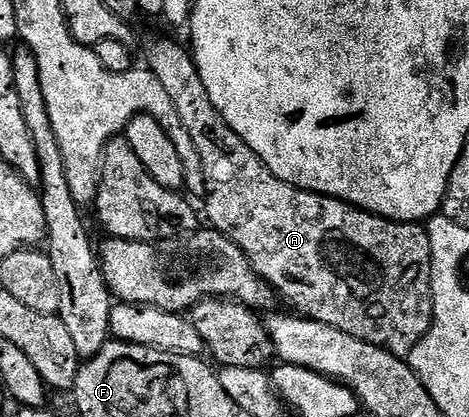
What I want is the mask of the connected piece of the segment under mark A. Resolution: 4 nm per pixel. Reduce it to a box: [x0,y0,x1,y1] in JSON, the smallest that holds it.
[145,38,434,358]

